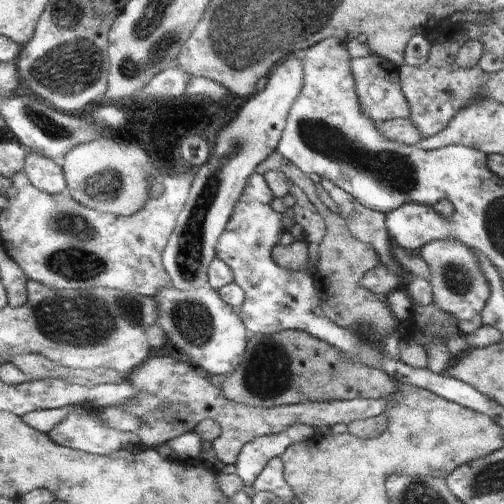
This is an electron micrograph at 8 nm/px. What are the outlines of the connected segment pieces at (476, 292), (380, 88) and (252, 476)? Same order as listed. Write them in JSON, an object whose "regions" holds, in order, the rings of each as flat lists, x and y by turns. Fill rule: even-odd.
{"regions":[[[434,240,422,246,420,257,430,269,433,304,446,314,452,314,465,335,478,330,482,325,482,310,490,298,490,284,480,270,474,251,458,240]],[[371,54,364,58,351,58,350,68,356,80,356,93,362,112,372,122,380,124,394,118,409,118,410,106,404,97,399,81,399,68,380,56]],[[296,424,286,432,254,439,242,448,235,464,235,474,244,482,244,487,252,486,272,458,280,457,292,444,313,438,317,433,312,426]]]}

